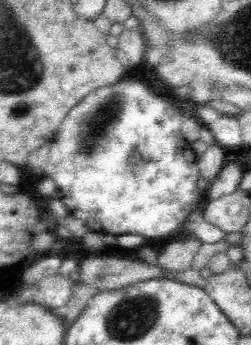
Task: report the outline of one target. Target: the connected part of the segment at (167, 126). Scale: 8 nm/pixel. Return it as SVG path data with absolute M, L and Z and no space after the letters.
M133 77L103 85L71 107L49 143L45 173L55 182L68 215L81 219L89 230L103 235L134 233L155 239L175 233L193 208L203 202L203 194L197 188L198 156L182 134L183 111L177 107L147 83L135 81Z

